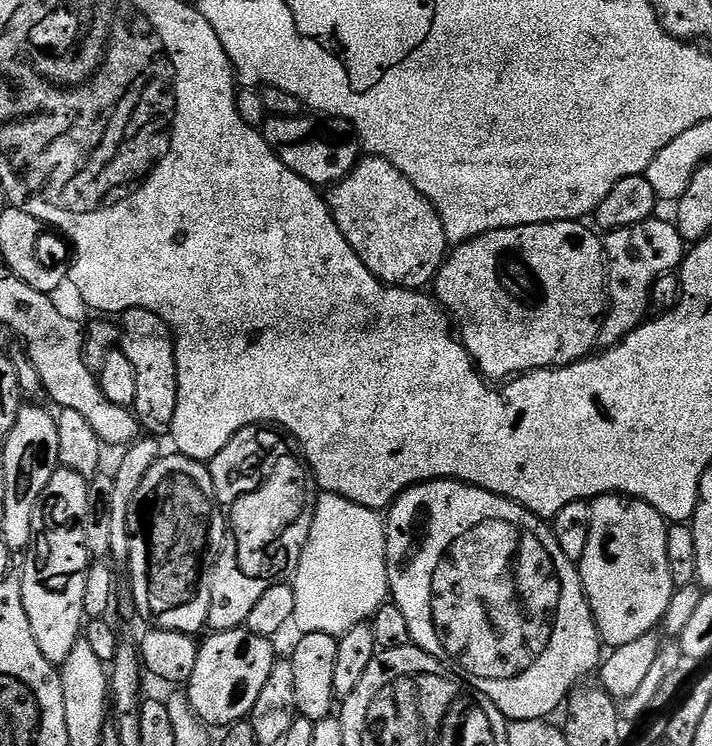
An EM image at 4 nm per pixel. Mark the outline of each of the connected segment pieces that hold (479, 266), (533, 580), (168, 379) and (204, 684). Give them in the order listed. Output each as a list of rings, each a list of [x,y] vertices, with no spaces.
[[[559,220],[545,224],[527,224],[517,228],[499,228],[493,232],[475,236],[473,240],[466,240],[463,244],[457,244],[449,251],[444,265],[436,274],[434,296],[440,307],[450,317],[460,343],[464,345],[465,351],[475,362],[481,376],[492,382],[497,382],[496,380],[504,382],[509,378],[523,376],[526,372],[537,372],[543,368],[564,368],[568,364],[577,364],[578,361],[585,359],[597,347],[600,325],[604,322],[606,311],[606,265],[601,237],[586,225],[587,223],[579,220]]]
[[[427,480],[424,484],[415,484],[413,488],[408,488],[401,496],[392,501],[386,512],[386,527],[384,529],[384,537],[386,538],[386,570],[388,571],[388,591],[390,593],[391,603],[398,606],[398,610],[402,610],[402,614],[406,617],[406,626],[410,626],[410,634],[412,635],[412,644],[420,648],[426,654],[430,654],[439,664],[444,665],[453,676],[459,676],[464,683],[471,686],[475,692],[481,692],[486,699],[494,706],[498,706],[498,710],[509,722],[518,720],[542,720],[551,717],[551,712],[561,711],[562,705],[572,694],[572,689],[581,683],[583,676],[588,676],[597,671],[602,663],[602,641],[596,623],[592,617],[592,611],[588,605],[588,599],[584,593],[584,587],[580,581],[579,567],[573,561],[566,558],[566,554],[562,554],[562,546],[558,546],[556,535],[552,532],[551,527],[547,523],[542,522],[541,517],[536,516],[533,512],[516,504],[513,500],[508,500],[505,496],[499,496],[493,492],[487,492],[485,488],[475,488],[473,484],[466,484],[462,480]]]
[[[134,308],[131,312],[123,313],[122,320],[124,320],[124,328],[122,324],[122,331],[118,336],[118,348],[119,351],[126,354],[127,361],[130,362],[130,366],[134,368],[134,383],[135,383],[135,393],[134,393],[134,402],[132,403],[132,408],[136,413],[136,421],[140,423],[141,429],[149,437],[152,438],[164,438],[169,435],[172,431],[172,423],[174,422],[174,410],[178,406],[178,382],[176,381],[176,345],[172,339],[172,333],[169,332],[168,328],[164,325],[164,320],[158,318],[152,312],[147,312],[145,308]]]
[[[247,627],[218,632],[209,637],[208,641],[200,644],[198,663],[187,682],[186,695],[188,707],[201,724],[213,724],[224,730],[251,717],[254,702],[258,702],[258,694],[262,694],[262,686],[266,686],[266,678],[270,678],[278,653],[272,649],[273,641],[269,637],[249,632]]]

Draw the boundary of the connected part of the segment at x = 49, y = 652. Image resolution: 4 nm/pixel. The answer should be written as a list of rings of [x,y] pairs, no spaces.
[[[57,468],[54,478],[46,482],[46,490],[42,490],[42,498],[34,510],[32,540],[23,557],[25,558],[24,572],[19,573],[22,602],[26,606],[26,618],[30,618],[30,630],[34,630],[34,642],[38,642],[38,650],[46,654],[48,661],[57,666],[63,666],[66,658],[70,658],[70,650],[74,650],[74,646],[81,640],[82,629],[86,623],[83,598],[90,567],[90,555],[86,548],[83,524],[86,518],[88,487],[89,481],[74,470]]]

